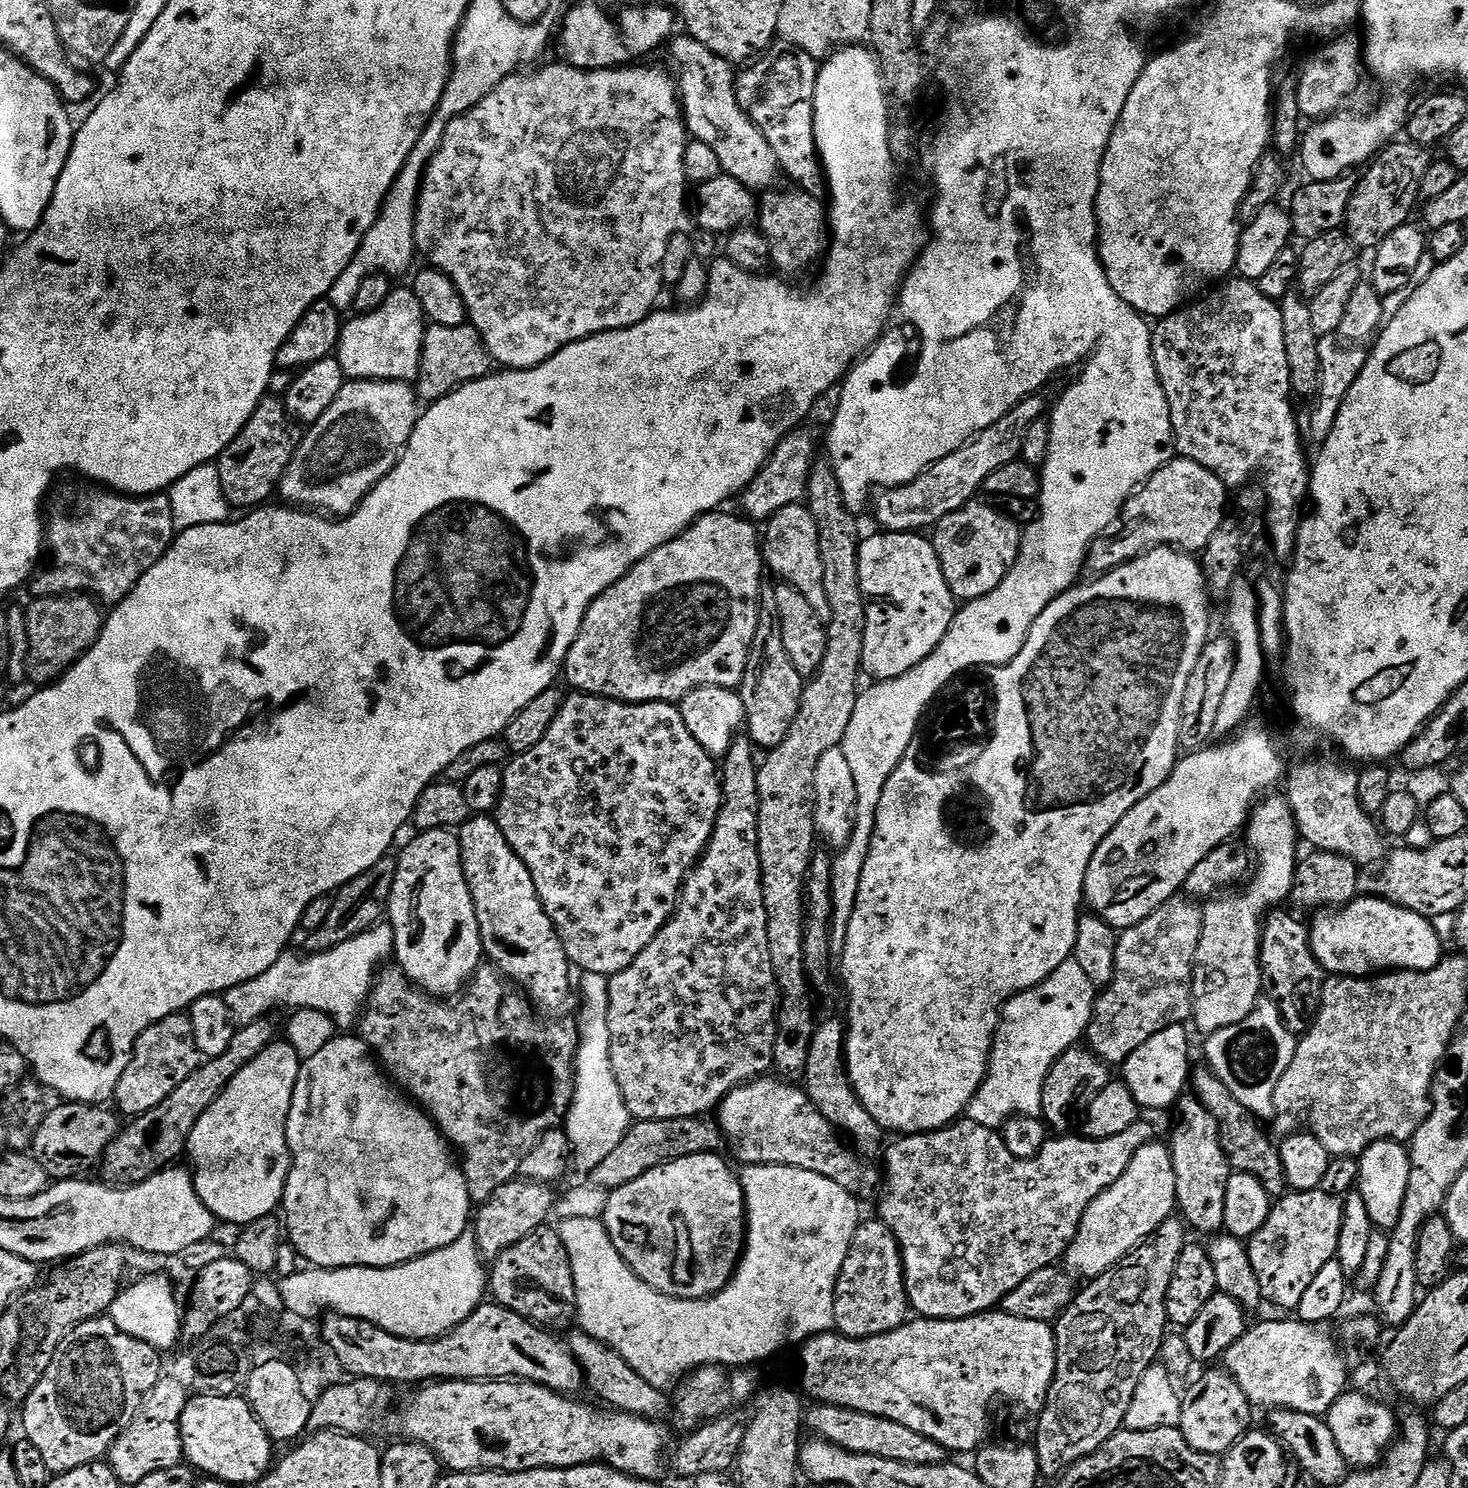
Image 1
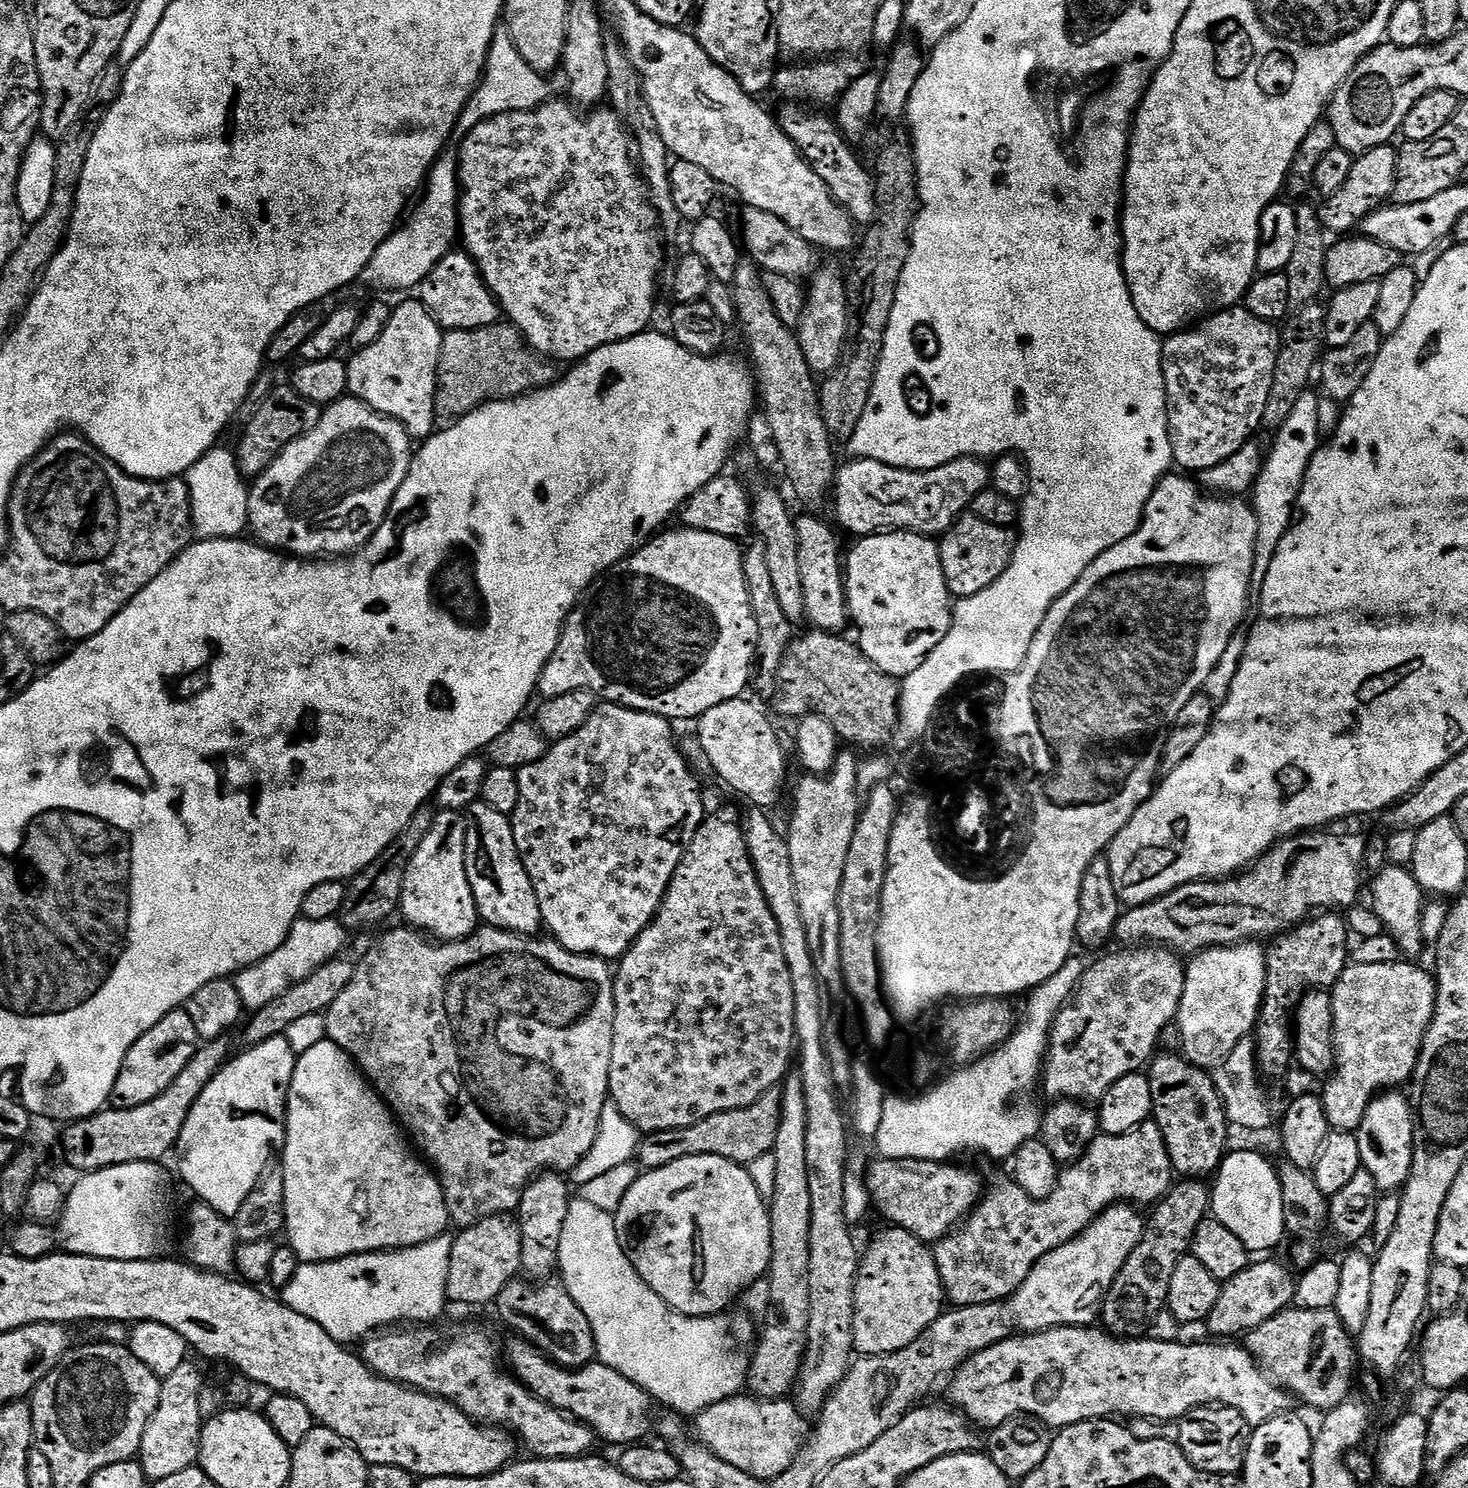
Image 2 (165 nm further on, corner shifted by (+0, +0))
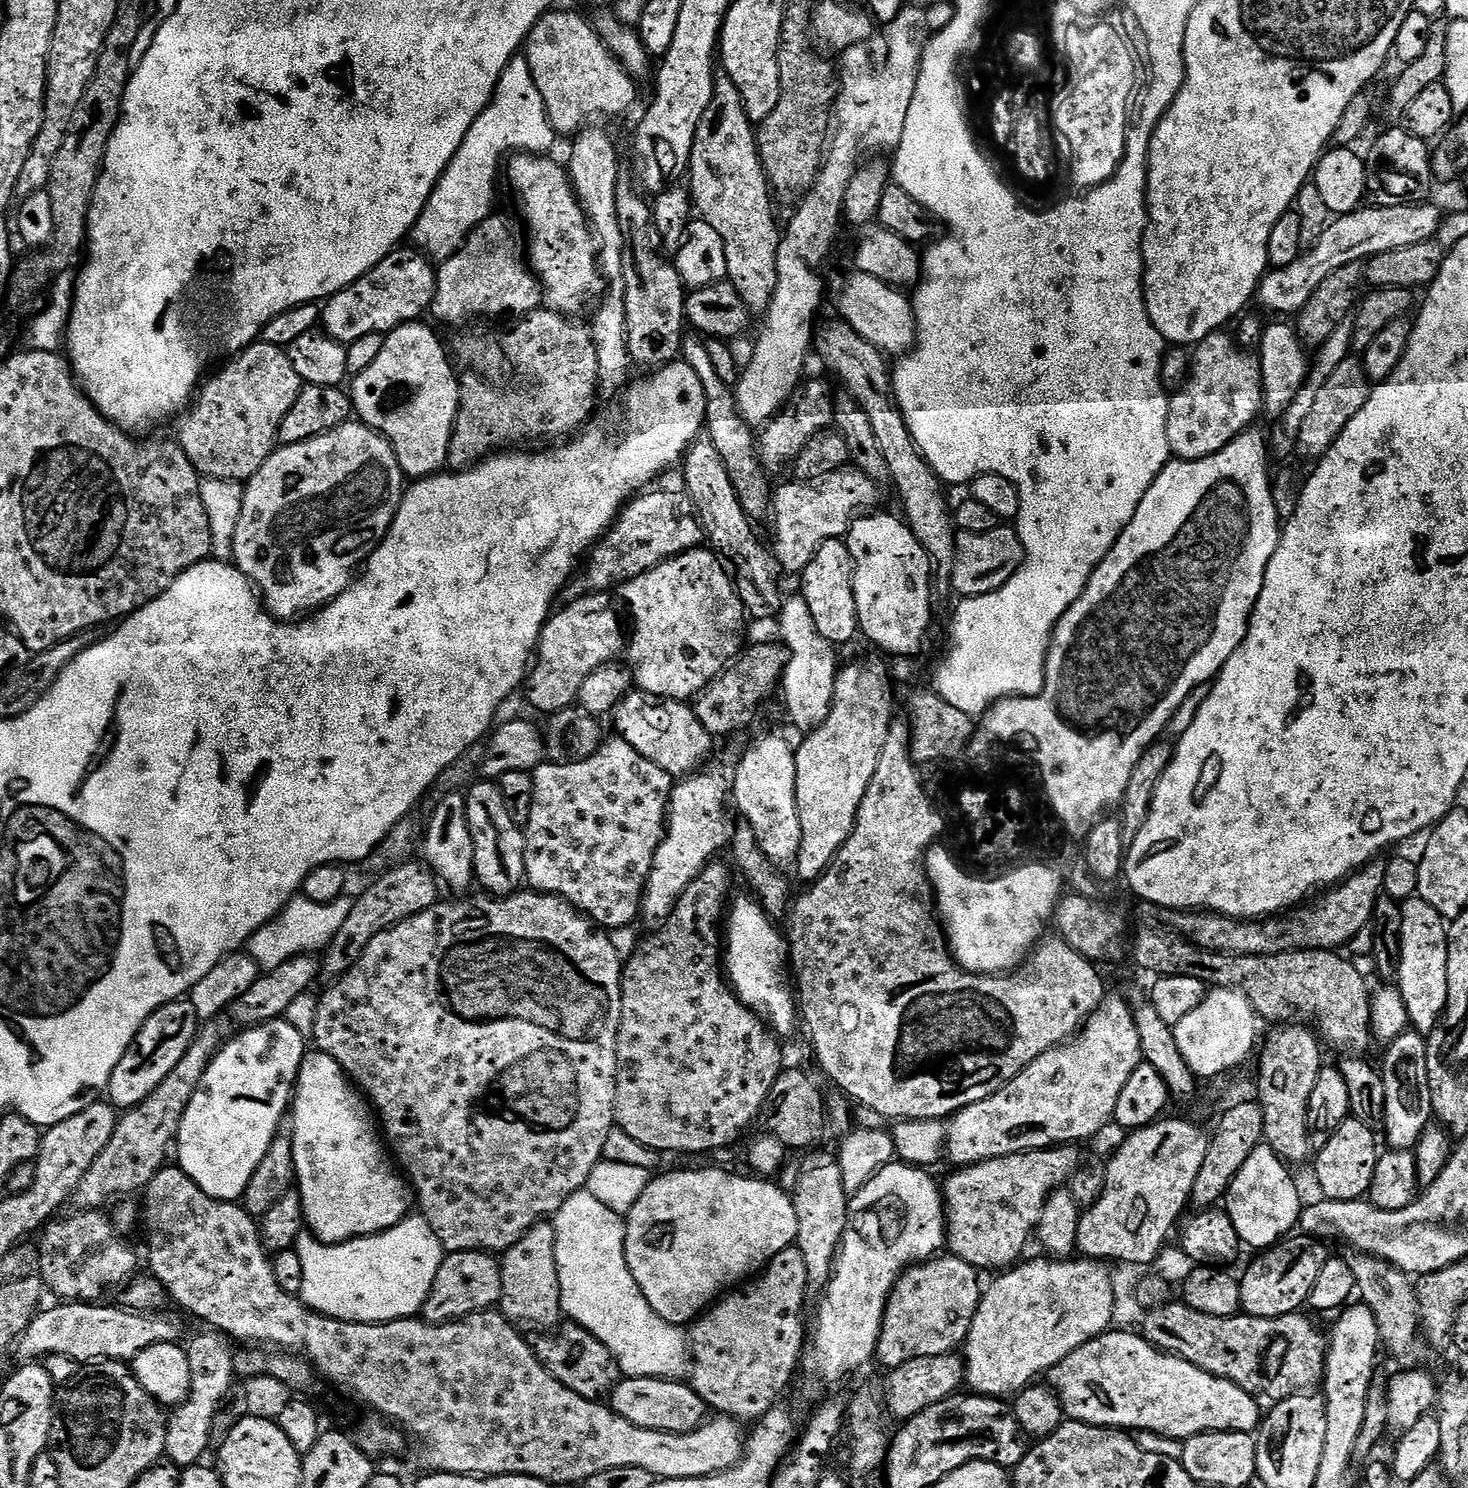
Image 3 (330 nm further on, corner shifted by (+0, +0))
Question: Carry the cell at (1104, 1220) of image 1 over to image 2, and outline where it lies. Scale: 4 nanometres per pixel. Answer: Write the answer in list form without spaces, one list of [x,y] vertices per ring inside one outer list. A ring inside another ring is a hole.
[[[1131,1203],[1113,1204],[1103,1212],[1080,1236],[1075,1236],[1070,1242],[1058,1246],[1058,1250],[1050,1250],[1046,1258],[1042,1258],[1030,1270],[1026,1282],[1018,1286],[1018,1290],[1010,1297],[1010,1316],[1021,1333],[1045,1332],[1051,1328],[1083,1328],[1097,1323],[1101,1315],[1104,1300],[1114,1286],[1126,1258],[1134,1254],[1134,1246],[1144,1233],[1145,1217],[1139,1216],[1137,1209]]]

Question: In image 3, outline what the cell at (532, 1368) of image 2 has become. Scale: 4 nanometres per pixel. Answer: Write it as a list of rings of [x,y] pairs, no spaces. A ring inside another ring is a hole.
[[[645,1376],[621,1379],[610,1393],[610,1407],[626,1422],[659,1432],[692,1432],[704,1423],[710,1409],[691,1383],[680,1380],[659,1380]]]

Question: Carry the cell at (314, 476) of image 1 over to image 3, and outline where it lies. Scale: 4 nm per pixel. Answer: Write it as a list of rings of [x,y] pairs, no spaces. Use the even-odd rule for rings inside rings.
[[[359,422],[339,424],[334,430],[303,440],[301,444],[285,444],[277,447],[272,457],[262,466],[262,470],[258,470],[258,474],[254,474],[251,480],[247,481],[242,502],[242,518],[238,518],[238,530],[234,530],[232,560],[236,567],[242,570],[242,574],[246,574],[262,593],[263,603],[276,619],[285,622],[295,621],[305,614],[311,614],[323,608],[332,600],[337,600],[348,589],[361,569],[367,565],[368,557],[383,542],[384,535],[390,530],[405,491],[406,477],[404,471],[398,466],[398,458],[390,442],[384,436],[377,434],[373,428],[367,428],[365,424]]]

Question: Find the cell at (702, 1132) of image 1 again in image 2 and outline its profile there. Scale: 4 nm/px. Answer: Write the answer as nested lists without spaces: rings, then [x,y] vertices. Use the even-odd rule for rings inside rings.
[[[779,1087],[771,1088],[750,1106],[726,1110],[722,1114],[710,1114],[710,1118],[702,1118],[702,1122],[694,1126],[682,1126],[678,1130],[662,1130],[645,1135],[638,1149],[640,1168],[661,1168],[670,1166],[670,1162],[678,1162],[678,1158],[695,1156],[717,1156],[747,1166],[754,1162],[754,1158],[769,1155],[778,1138],[780,1093]]]

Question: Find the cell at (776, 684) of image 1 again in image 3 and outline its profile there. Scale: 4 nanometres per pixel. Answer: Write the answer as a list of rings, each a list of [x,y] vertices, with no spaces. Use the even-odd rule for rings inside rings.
[[[697,438],[689,444],[684,454],[683,468],[685,488],[683,491],[692,501],[696,518],[704,528],[705,537],[710,544],[712,540],[711,547],[730,569],[732,583],[736,585],[736,592],[744,603],[745,613],[756,620],[764,620],[767,616],[775,617],[782,603],[780,588],[776,585],[777,573],[770,559],[769,549],[760,545],[760,540],[752,529],[754,527],[752,517],[746,514],[746,510],[742,510],[742,502],[738,502],[734,482],[730,482],[726,462],[722,462],[718,446],[714,446],[714,442],[707,438]]]

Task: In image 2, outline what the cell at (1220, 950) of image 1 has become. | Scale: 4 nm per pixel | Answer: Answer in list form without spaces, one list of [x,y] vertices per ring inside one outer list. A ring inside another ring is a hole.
[[[1245,942],[1243,944],[1230,944],[1219,948],[1208,948],[1205,952],[1195,953],[1187,961],[1184,973],[1184,994],[1180,1003],[1180,1015],[1178,1017],[1178,1028],[1180,1024],[1180,1036],[1184,1039],[1183,1055],[1191,1064],[1196,1065],[1197,1068],[1215,1070],[1232,1053],[1234,1046],[1238,1046],[1238,1042],[1242,1042],[1255,1029],[1256,1022],[1260,1019],[1260,1008],[1264,1005],[1264,987],[1266,986],[1266,974],[1268,973],[1268,958],[1265,949],[1263,947],[1259,948],[1260,946],[1256,942]]]

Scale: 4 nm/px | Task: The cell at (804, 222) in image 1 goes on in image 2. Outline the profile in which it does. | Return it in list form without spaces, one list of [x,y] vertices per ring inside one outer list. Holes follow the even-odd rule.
[[[823,268],[807,281],[802,318],[800,325],[794,329],[802,346],[802,354],[813,374],[829,374],[835,370],[848,337],[848,286],[845,273],[836,268]]]

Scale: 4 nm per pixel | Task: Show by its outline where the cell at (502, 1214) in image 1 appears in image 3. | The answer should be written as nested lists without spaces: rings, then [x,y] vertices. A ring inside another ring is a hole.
[[[450,1252],[438,1266],[438,1278],[426,1298],[422,1318],[428,1324],[447,1324],[475,1312],[495,1309],[502,1294],[500,1260],[490,1252]]]

